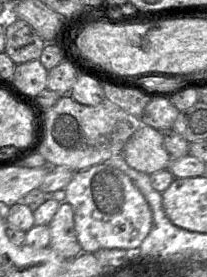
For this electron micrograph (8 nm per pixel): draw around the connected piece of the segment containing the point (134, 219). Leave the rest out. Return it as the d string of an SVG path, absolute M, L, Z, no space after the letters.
M109 164L94 165L75 173L65 188L65 201L73 207L75 231L83 252L114 248L137 250L153 226L153 213L143 194L124 172Z

